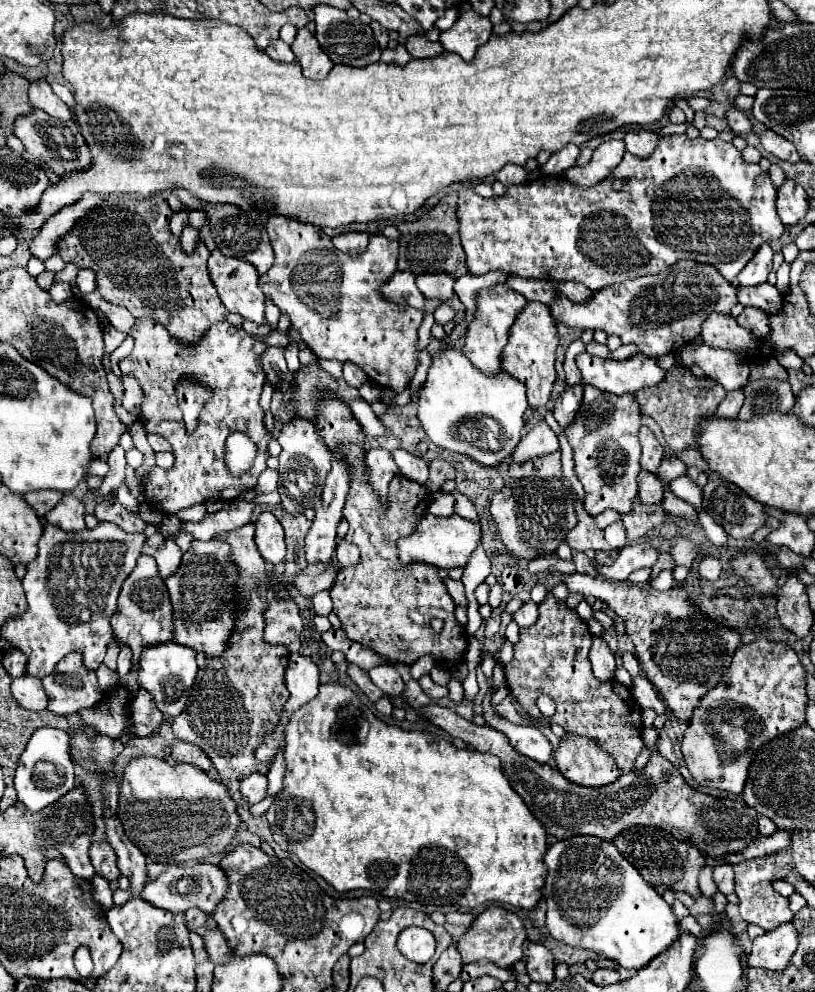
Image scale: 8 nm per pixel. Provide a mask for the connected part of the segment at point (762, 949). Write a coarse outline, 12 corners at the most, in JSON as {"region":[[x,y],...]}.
{"region":[[793,922],[753,940],[749,966],[785,970],[797,950]]}

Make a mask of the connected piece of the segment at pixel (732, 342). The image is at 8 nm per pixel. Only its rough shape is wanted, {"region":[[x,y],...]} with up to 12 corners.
{"region":[[709,314],[701,340],[749,354],[759,342],[731,314]]}

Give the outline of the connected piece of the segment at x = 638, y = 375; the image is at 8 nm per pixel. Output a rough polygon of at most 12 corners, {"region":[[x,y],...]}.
{"region":[[653,356],[575,358],[583,384],[635,394],[665,380]]}

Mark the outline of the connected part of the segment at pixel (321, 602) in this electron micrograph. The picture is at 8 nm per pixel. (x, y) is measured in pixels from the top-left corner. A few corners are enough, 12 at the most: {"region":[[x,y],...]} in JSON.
{"region":[[329,590],[317,592],[311,600],[315,614],[331,614]]}

